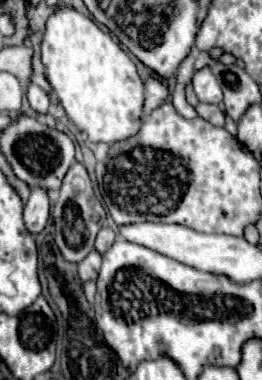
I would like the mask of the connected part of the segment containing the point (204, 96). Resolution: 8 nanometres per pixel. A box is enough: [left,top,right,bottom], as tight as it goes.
[192,68,222,104]

